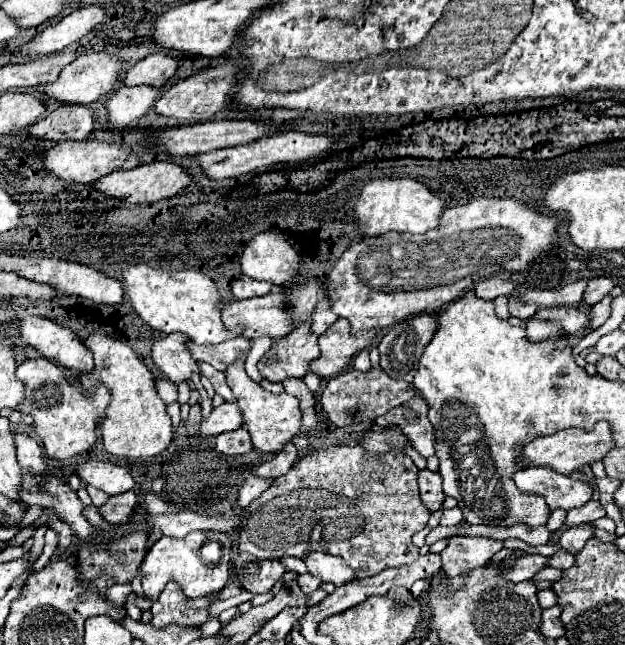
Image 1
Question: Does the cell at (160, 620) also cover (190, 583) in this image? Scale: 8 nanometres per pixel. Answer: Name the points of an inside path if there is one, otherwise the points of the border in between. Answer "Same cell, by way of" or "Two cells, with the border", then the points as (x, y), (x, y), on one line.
Two cells, with the border (153, 601), (158, 600), (161, 592), (163, 592), (169, 582), (177, 583), (183, 594), (190, 599), (215, 594)

